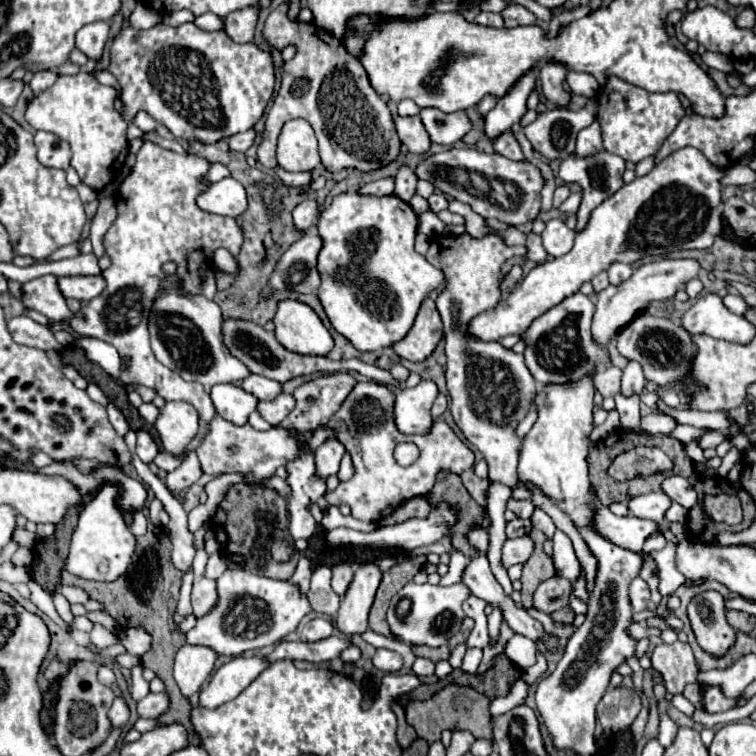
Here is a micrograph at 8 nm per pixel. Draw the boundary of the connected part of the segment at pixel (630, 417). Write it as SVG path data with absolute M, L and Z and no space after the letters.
M620 393L614 397L616 409L621 417L621 425L635 433L645 433L639 425L639 397L625 399Z

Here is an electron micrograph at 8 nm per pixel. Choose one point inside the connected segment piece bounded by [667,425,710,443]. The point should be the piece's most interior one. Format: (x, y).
(685, 433)

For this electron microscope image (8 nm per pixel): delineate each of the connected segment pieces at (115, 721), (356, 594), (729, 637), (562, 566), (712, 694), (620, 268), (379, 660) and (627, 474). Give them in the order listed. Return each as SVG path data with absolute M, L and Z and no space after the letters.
M117 697L111 705L111 710L108 713L112 728L124 726L130 717L130 710L127 709L125 701L121 697Z
M375 563L359 565L349 591L345 593L335 615L335 625L339 633L361 635L367 631L367 615L375 597L375 589L379 587L379 577L383 577L383 573Z
M705 591L689 603L689 621L701 649L713 657L723 657L737 639L735 629L725 619L725 603L717 591Z
M559 529L555 531L555 537L553 537L553 563L555 563L557 573L573 583L579 579L579 575L583 571L579 559L575 557L571 539Z
M717 687L703 689L703 697L705 697L705 711L709 711L709 713L721 713L721 711L735 707L735 699L731 701L731 699L723 697L721 689L717 689Z
M615 261L615 263L611 263L611 267L607 269L607 273L609 273L609 281L611 281L613 285L617 285L619 281L625 281L625 279L633 273L633 267L627 265L627 263Z
M377 649L375 657L373 657L373 665L377 669L381 669L383 673L397 673L403 667L403 657L395 651L387 651L387 649Z
M635 447L623 455L619 455L611 467L609 473L617 481L627 481L637 475L651 475L657 471L671 469L671 459L657 447Z

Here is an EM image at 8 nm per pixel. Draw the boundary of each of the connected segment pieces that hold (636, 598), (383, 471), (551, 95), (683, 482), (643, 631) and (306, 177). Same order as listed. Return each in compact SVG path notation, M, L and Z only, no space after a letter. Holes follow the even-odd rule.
M635 577L629 585L629 599L633 611L643 611L648 608L648 602L651 596L649 586L641 577Z
M375 381L357 383L355 389L349 393L347 401L341 405L339 413L335 413L335 417L331 417L329 421L329 427L335 427L337 437L343 441L345 449L353 457L355 475L347 482L340 482L333 492L325 495L325 499L328 504L337 507L339 503L346 503L351 509L351 516L367 523L377 523L381 517L387 517L405 501L429 493L435 483L435 475L439 471L463 473L475 463L473 451L451 431L447 423L437 419L427 437L403 435L395 427L391 409L393 409L391 387ZM403 441L411 441L421 449L419 459L411 467L401 467L393 459L395 445Z
M543 65L541 73L539 73L539 81L541 81L541 91L545 95L547 101L551 101L553 105L569 105L571 101L571 93L567 93L561 87L561 79L565 79L567 69L559 69L559 65Z
M681 475L665 477L663 483L661 483L661 489L669 495L669 499L681 503L687 509L697 503L697 493L695 493L691 481L685 479L685 477L681 477Z
M633 623L633 625L627 627L627 635L629 635L631 639L639 641L639 639L643 639L643 637L649 637L649 627L645 627L643 623Z
M275 167L275 173L277 173L277 177L285 183L285 185L289 185L289 187L305 187L305 185L309 185L309 181L311 181L311 173L291 173L291 171L285 171L283 167Z

